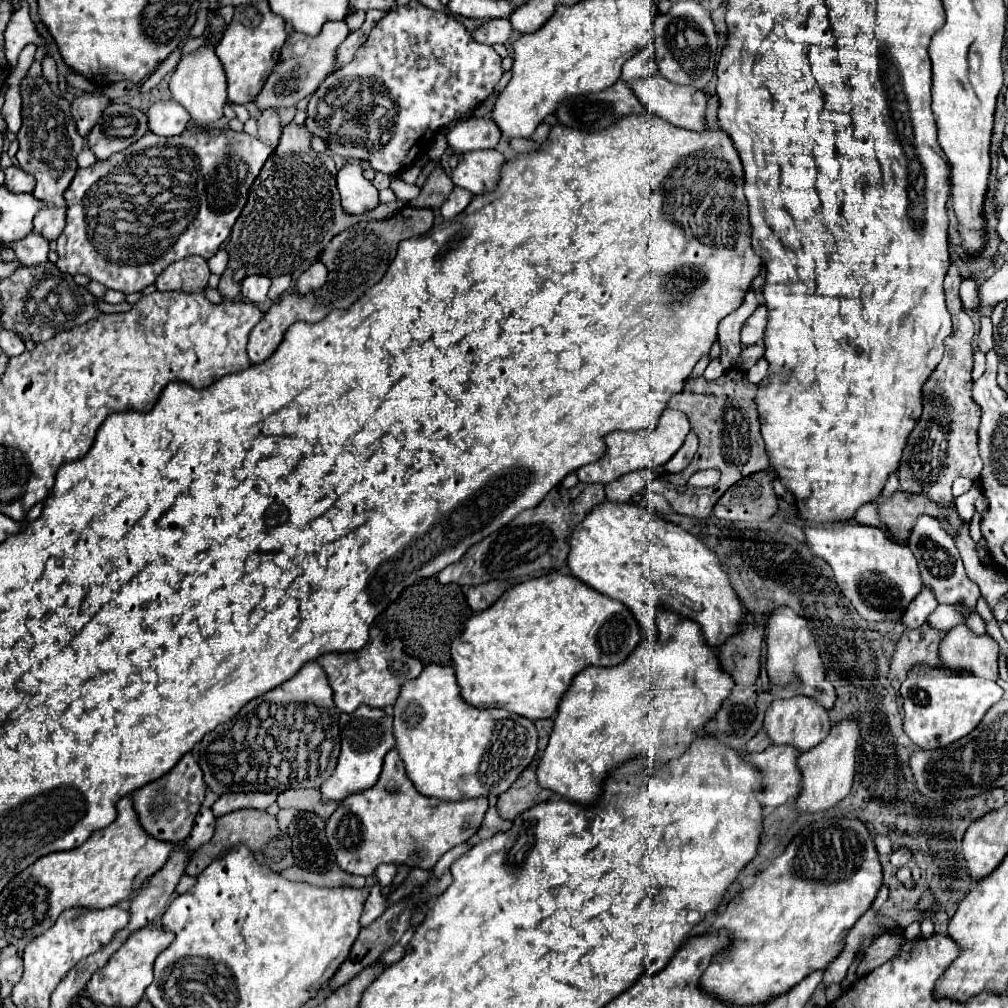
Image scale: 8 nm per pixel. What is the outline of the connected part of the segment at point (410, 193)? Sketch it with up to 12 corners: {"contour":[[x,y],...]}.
{"contour":[[404,181],[390,183],[400,201],[418,197],[420,187]]}

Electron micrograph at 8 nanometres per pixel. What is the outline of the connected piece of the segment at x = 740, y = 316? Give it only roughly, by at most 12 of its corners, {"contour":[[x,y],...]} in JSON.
{"contour":[[754,291],[746,293],[738,311],[718,327],[720,363],[736,365],[742,343],[740,329],[756,311]]}

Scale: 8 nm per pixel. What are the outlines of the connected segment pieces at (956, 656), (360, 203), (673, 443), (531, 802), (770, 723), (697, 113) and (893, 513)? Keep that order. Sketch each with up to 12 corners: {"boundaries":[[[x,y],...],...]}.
{"boundaries":[[[956,625],[942,637],[946,669],[998,679],[998,643]],[[346,163],[336,187],[346,213],[374,209],[376,187],[358,163]],[[664,409],[656,429],[614,431],[596,463],[576,471],[582,483],[664,465],[690,423]],[[534,761],[504,795],[498,813],[516,819],[538,803]],[[808,697],[774,699],[770,745],[804,753],[830,733],[828,711]],[[654,73],[630,83],[664,121],[706,127],[706,95]],[[894,493],[876,499],[890,533],[908,539],[918,515],[948,529],[948,515],[924,495]]]}

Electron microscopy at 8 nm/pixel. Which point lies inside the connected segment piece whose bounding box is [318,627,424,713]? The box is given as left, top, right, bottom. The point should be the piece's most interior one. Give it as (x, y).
(373, 676)

